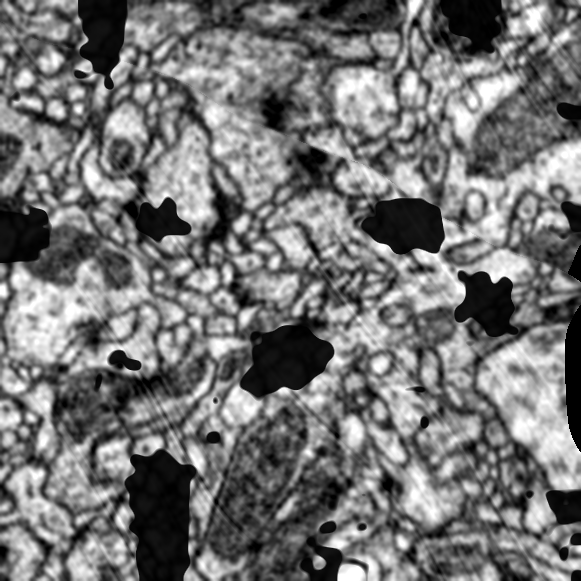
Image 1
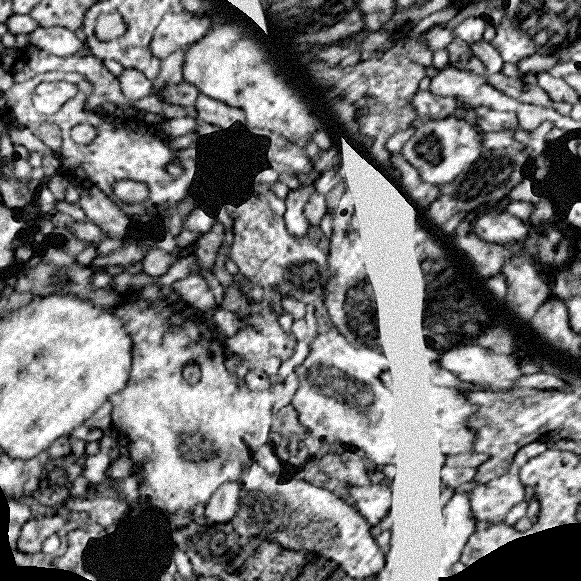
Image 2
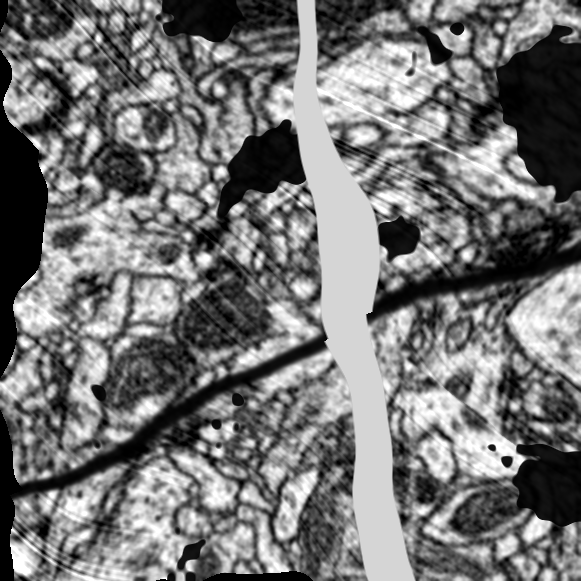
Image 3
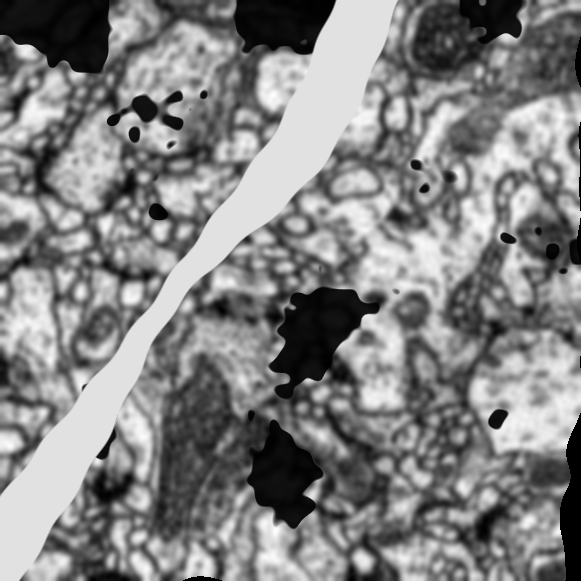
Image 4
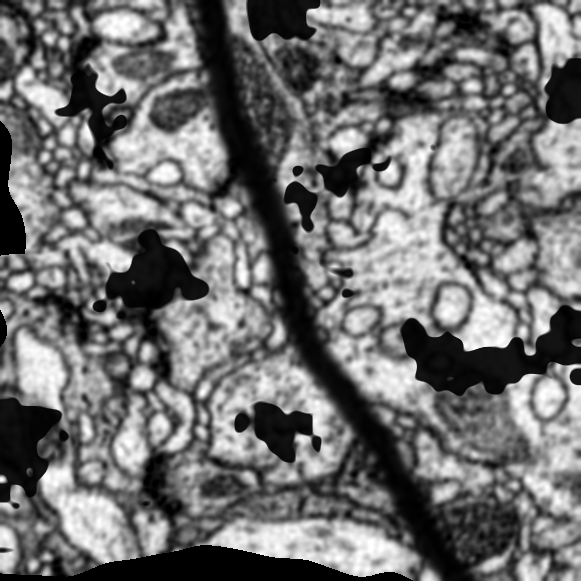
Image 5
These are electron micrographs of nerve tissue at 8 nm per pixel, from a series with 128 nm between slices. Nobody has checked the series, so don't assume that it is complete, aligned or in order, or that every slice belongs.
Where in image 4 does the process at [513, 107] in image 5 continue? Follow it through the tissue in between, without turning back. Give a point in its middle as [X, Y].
[460, 438]

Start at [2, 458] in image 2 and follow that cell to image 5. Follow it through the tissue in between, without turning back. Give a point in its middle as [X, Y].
[556, 39]

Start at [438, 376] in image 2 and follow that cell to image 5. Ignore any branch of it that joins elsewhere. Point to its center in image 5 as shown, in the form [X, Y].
[130, 27]

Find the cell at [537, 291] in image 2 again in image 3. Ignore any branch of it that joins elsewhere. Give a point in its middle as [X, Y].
[110, 320]

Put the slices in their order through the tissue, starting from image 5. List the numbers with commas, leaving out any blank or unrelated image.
5, 4, 1, 3, 2

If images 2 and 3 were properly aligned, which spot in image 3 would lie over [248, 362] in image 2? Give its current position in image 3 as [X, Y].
[408, 329]

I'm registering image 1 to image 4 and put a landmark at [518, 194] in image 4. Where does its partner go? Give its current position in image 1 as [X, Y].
[539, 221]

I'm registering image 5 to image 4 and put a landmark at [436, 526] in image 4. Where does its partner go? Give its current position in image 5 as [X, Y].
[530, 0]

